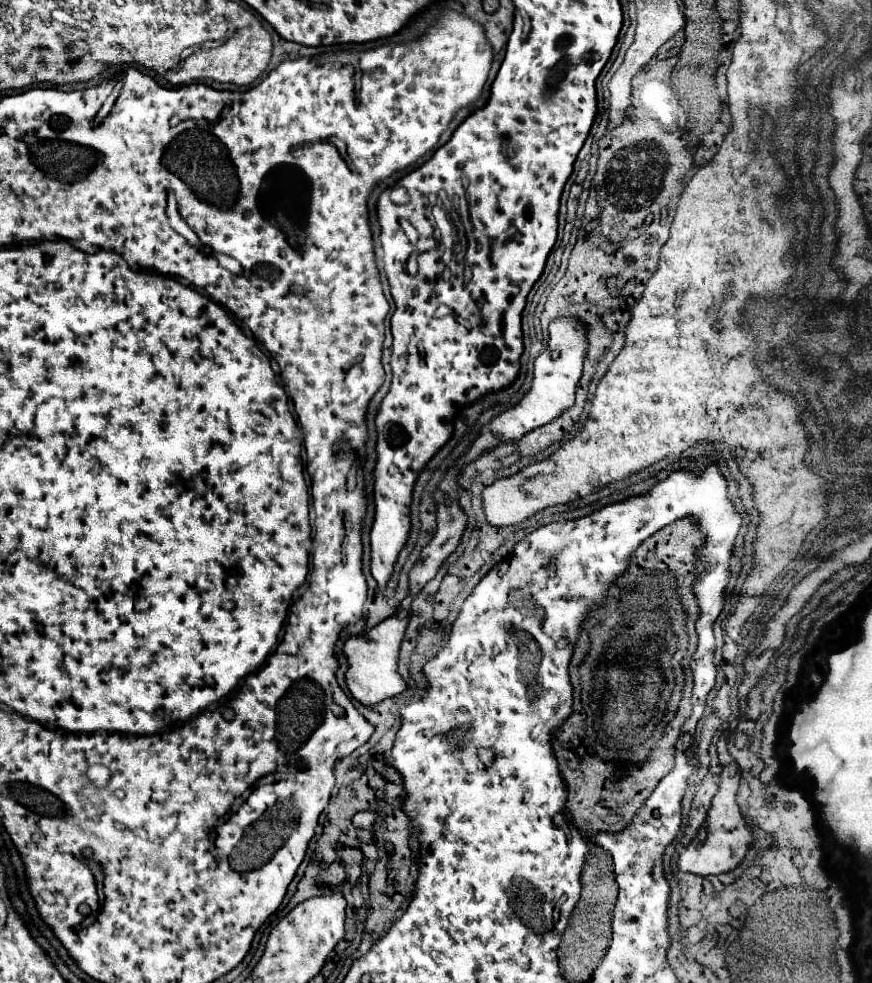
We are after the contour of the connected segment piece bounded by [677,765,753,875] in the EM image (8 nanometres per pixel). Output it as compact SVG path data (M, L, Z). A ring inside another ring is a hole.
M725 765L721 775L719 775L719 791L711 801L711 809L705 819L705 837L699 841L691 841L685 845L679 853L677 859L677 869L683 873L695 873L695 875L717 875L731 871L741 863L745 857L747 845L753 841L749 827L745 825L739 805L735 801L737 797L737 787L739 787L739 767L737 765Z

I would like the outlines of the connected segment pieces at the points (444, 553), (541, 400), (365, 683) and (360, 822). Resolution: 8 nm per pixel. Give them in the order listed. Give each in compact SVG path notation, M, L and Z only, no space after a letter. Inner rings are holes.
M453 503L451 507L439 505L435 537L421 551L425 553L425 557L409 573L409 583L423 587L427 581L431 581L437 575L439 567L447 561L447 557L459 547L465 529L467 529L467 517L459 503Z
M561 315L551 321L549 325L549 349L543 351L535 359L535 373L533 373L533 387L529 393L517 403L513 409L507 409L505 413L497 415L491 423L487 423L481 429L481 435L477 441L467 449L467 453L461 457L461 463L473 463L477 457L481 457L485 451L495 449L503 441L519 441L525 433L543 427L545 423L551 423L561 413L573 407L575 403L575 389L579 385L581 373L583 373L583 361L585 361L585 349L587 349L587 333L585 325L575 315Z
M389 619L381 621L377 627L359 637L349 637L343 645L343 653L347 655L347 687L351 695L367 707L373 707L389 697L397 697L407 689L405 679L397 671L399 663L399 645L405 637L405 623L389 623Z
M363 811L363 813L357 813L357 815L353 817L353 823L355 823L357 827L363 827L363 829L371 829L373 821L375 821L375 813L371 813L371 811Z

